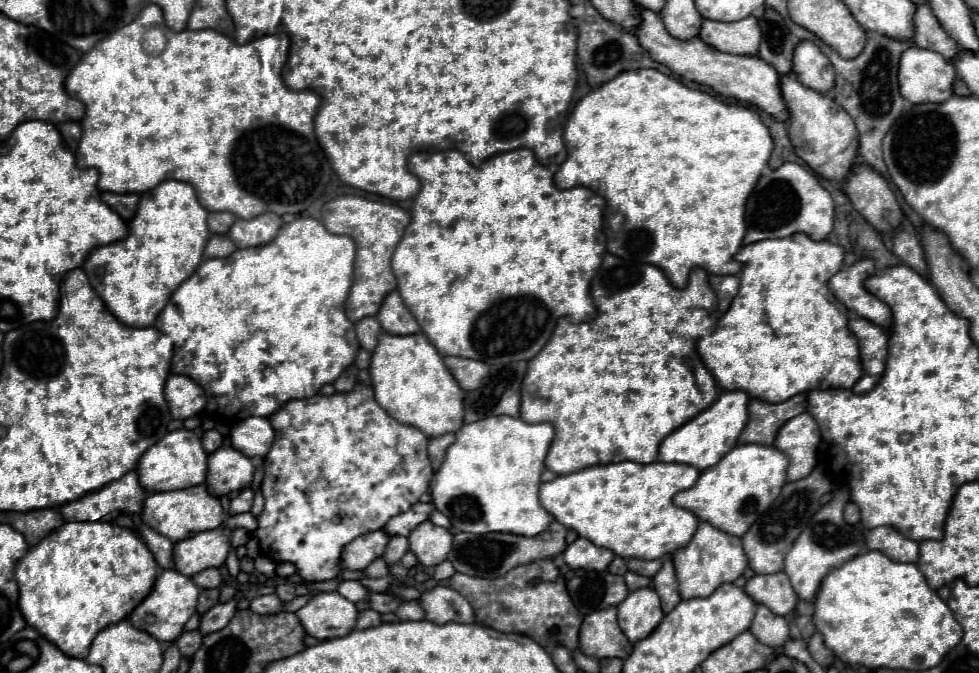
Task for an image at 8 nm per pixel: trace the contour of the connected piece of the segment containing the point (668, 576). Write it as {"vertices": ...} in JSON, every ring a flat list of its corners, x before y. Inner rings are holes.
{"vertices":[[671,559,663,561,663,567,659,573,653,577,653,587,661,597,661,607,665,613,669,613,679,601,679,591,677,591,677,577,675,577,675,567]]}

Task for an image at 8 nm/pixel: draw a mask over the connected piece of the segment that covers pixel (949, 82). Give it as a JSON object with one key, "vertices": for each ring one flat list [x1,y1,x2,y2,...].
{"vertices":[[909,47,903,51,899,59,899,93,911,101,911,103,941,103,943,99,949,99,953,95,953,79,955,79,955,67,943,59,943,55,935,51,927,51,921,47]]}

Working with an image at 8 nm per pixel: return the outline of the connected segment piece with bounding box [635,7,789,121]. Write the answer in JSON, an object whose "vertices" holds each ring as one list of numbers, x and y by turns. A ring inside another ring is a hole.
{"vertices":[[637,7,637,11,639,11,639,17,643,19,643,23,639,23,639,27,635,27,635,35,639,39,639,45,645,51,649,51,649,55,657,63,665,65,679,77,685,77,699,85,711,87,719,95,725,95,725,97,755,105,767,113,773,113,773,117,777,117,781,121,785,121,789,117,787,107,781,97,781,89,779,89,779,73,769,63,763,63,763,59,759,59,755,55,727,55,727,53,715,51,715,47,703,43,699,37,675,39,663,27,659,13,647,11,643,7]]}

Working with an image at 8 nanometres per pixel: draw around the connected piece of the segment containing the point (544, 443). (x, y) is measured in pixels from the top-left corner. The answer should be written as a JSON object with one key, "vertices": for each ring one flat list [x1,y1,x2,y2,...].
{"vertices":[[509,415,487,417,463,425,461,431,457,433,455,443,447,449,441,469,433,477,431,497,435,507,451,519,453,527,465,533,485,535,491,531,503,531,503,533,515,533,527,537,543,533,553,521,553,515,541,507,537,493,539,493,541,473,545,469,545,457,553,441,553,435,555,431,551,423,531,425,521,421,519,417,509,417]]}

